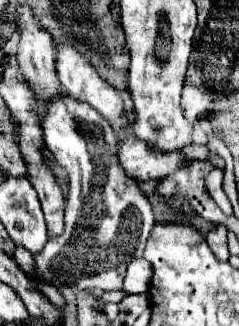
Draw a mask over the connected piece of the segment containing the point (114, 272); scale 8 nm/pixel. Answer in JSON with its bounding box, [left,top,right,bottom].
[32,95,156,291]

